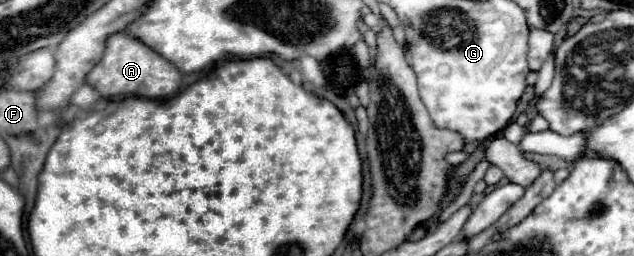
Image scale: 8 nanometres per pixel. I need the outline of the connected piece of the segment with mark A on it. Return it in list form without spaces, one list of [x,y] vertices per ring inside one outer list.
[[[121,31],[107,39],[105,53],[101,61],[89,71],[85,83],[91,85],[101,97],[137,95],[137,97],[147,97],[147,99],[159,99],[159,97],[171,97],[179,91],[181,73],[173,63],[167,63],[167,59],[151,51],[147,45],[139,43],[137,39]]]

